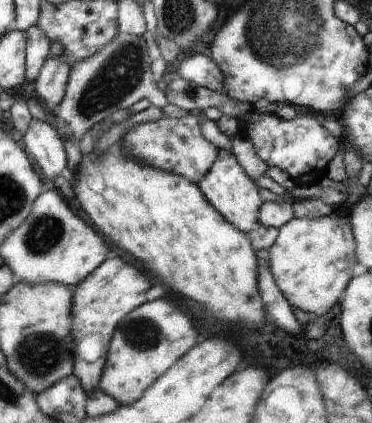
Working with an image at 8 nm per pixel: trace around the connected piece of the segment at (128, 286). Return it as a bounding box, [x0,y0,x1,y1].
[71,257,151,394]

